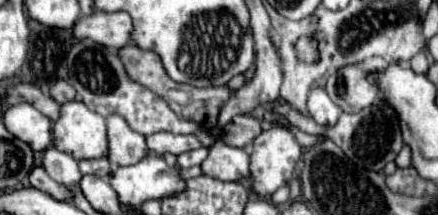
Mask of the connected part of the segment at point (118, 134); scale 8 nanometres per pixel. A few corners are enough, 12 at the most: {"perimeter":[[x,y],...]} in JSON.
{"perimeter":[[107,116],[109,162],[133,166],[149,154],[145,136]]}

